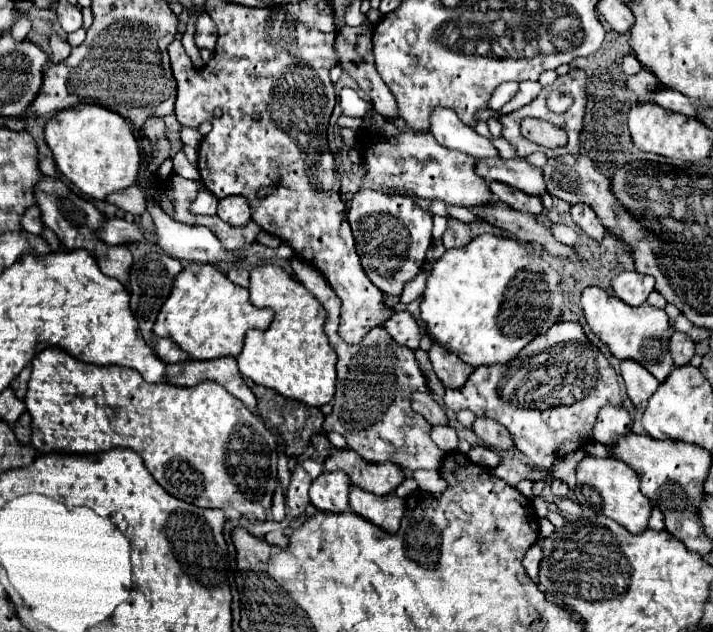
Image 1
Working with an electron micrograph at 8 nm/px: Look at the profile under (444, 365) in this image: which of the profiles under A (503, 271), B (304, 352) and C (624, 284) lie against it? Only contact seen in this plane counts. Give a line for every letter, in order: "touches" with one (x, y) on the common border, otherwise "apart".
A: touches (454, 354)
B: apart
C: apart

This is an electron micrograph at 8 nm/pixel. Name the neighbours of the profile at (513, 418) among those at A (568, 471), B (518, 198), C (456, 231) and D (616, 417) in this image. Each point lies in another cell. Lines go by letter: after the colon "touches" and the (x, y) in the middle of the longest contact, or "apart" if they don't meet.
A: touches (563, 456)
B: apart
C: apart
D: touches (598, 413)

